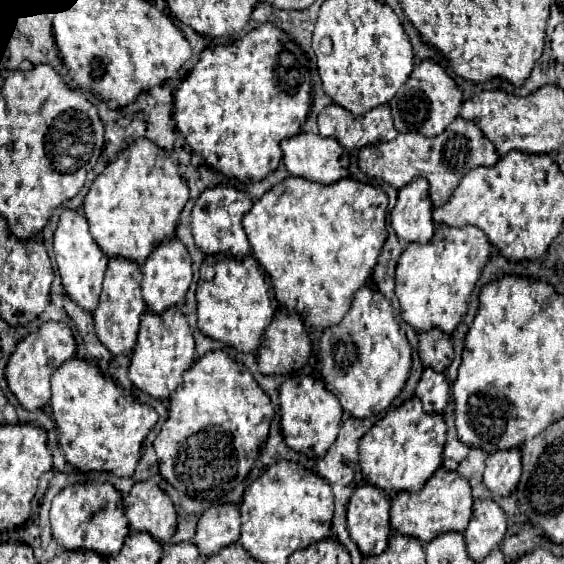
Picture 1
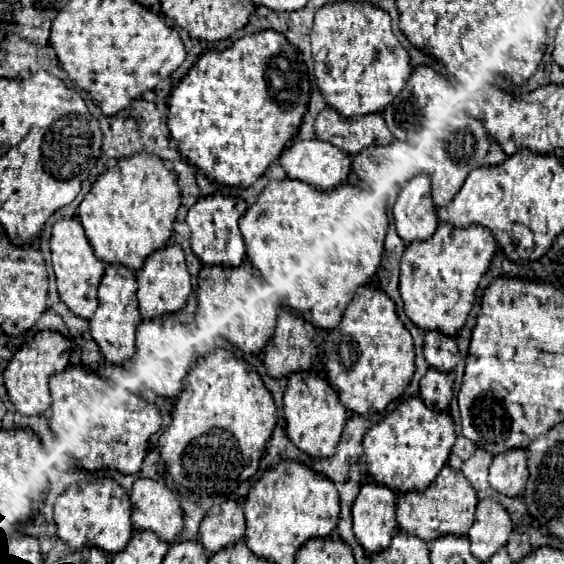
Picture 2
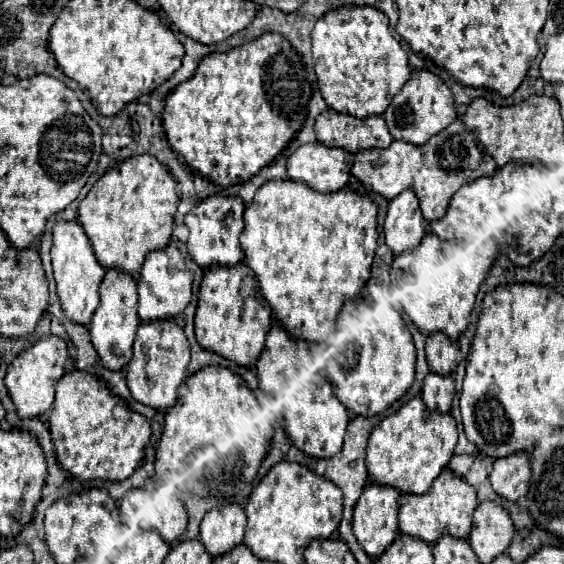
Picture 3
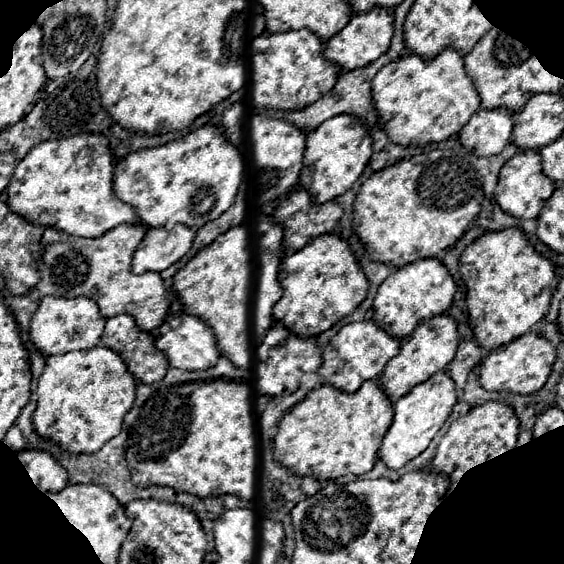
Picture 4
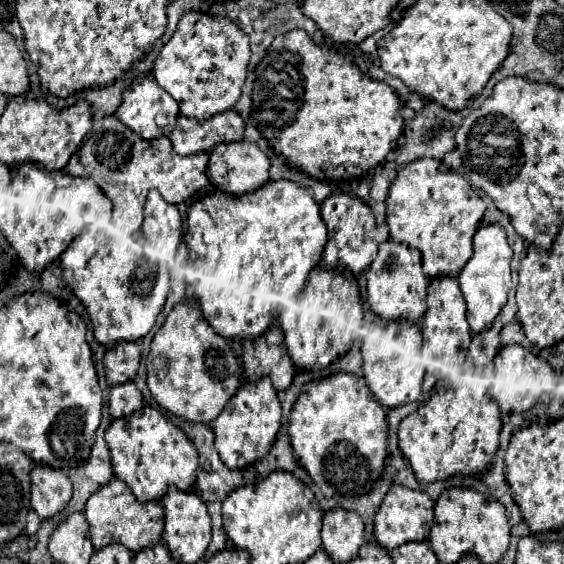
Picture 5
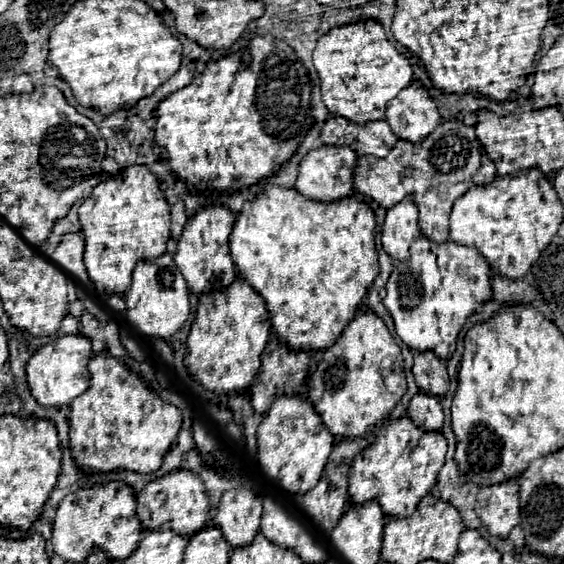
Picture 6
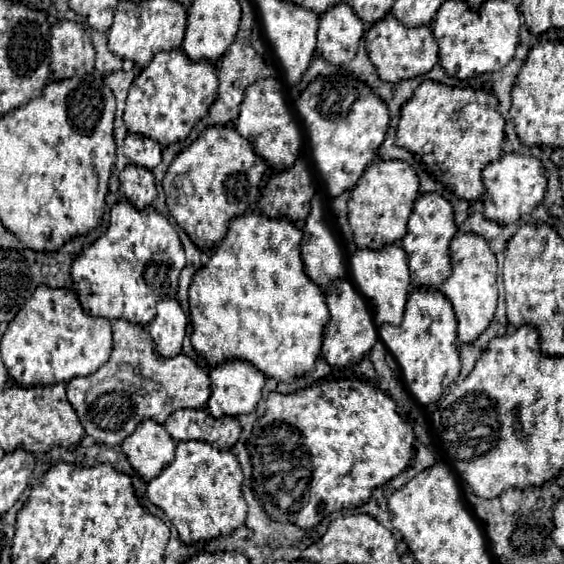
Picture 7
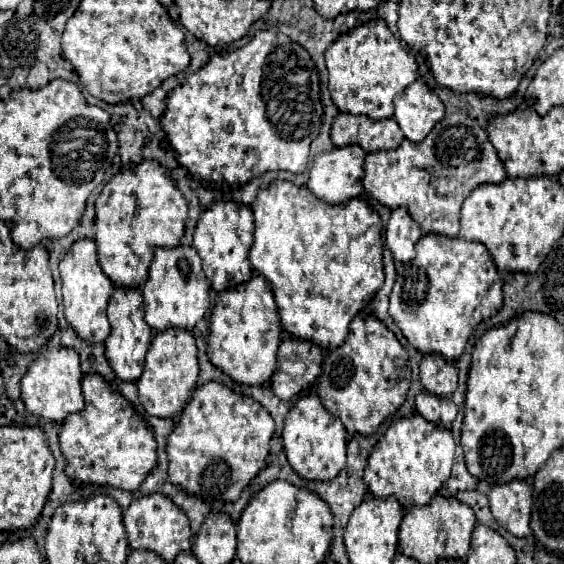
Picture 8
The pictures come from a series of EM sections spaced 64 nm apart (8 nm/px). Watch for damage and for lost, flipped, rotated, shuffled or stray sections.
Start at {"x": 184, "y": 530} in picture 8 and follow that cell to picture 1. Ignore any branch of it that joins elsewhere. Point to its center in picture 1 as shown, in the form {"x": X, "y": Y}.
{"x": 148, "y": 508}

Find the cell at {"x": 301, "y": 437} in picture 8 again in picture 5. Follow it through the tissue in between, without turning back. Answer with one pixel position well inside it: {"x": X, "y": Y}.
{"x": 246, "y": 428}

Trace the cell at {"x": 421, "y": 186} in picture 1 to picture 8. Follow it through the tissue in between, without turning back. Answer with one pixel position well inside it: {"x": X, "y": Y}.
{"x": 403, "y": 233}

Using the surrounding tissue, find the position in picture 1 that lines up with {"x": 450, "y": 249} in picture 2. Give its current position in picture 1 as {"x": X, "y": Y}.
{"x": 446, "y": 253}

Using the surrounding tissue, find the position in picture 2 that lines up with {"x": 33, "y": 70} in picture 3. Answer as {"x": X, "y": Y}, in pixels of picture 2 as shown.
{"x": 35, "y": 69}

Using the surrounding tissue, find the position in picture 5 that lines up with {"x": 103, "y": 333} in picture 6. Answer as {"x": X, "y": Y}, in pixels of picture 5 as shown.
{"x": 482, "y": 350}

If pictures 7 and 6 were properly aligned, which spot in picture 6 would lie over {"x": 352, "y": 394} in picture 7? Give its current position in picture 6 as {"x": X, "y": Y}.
{"x": 207, "y": 179}

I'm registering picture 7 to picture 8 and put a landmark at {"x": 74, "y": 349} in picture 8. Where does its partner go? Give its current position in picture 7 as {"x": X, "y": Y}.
{"x": 487, "y": 221}

